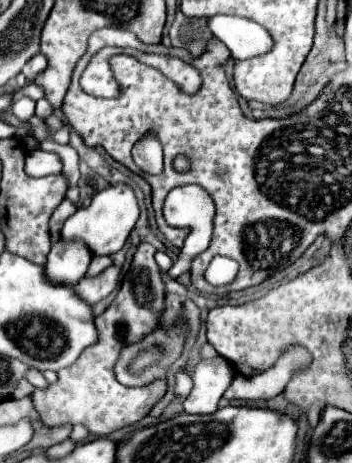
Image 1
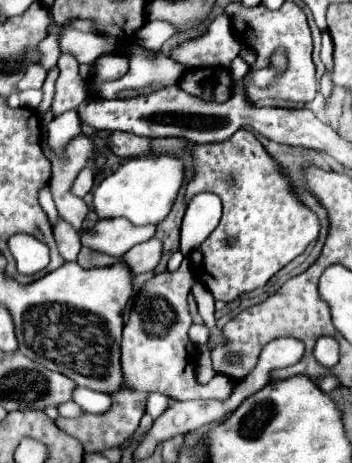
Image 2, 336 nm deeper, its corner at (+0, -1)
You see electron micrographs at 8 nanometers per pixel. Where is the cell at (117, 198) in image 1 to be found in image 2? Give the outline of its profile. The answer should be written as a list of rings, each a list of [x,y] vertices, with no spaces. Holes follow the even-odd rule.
[[[171,154],[133,158],[121,164],[117,172],[101,180],[101,184],[93,192],[93,208],[99,214],[99,218],[123,216],[135,226],[159,224],[173,208],[173,202],[183,184],[183,176],[183,162]]]

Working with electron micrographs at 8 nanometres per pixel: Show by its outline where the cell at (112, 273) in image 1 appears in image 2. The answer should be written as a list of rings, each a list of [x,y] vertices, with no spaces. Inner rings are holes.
[[[151,238],[147,242],[141,242],[141,244],[133,246],[123,256],[123,260],[129,264],[129,268],[135,274],[141,274],[141,272],[153,272],[155,266],[159,264],[161,256],[163,256],[163,244],[161,244],[161,240]]]

